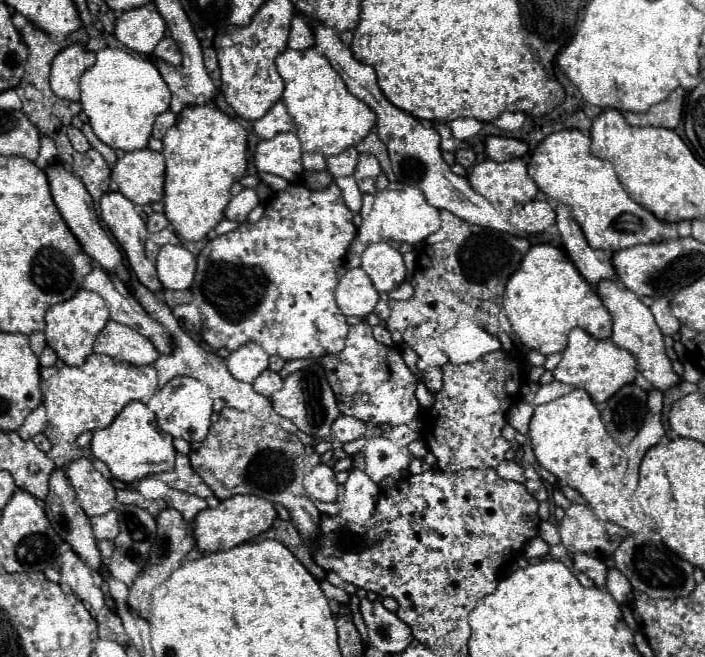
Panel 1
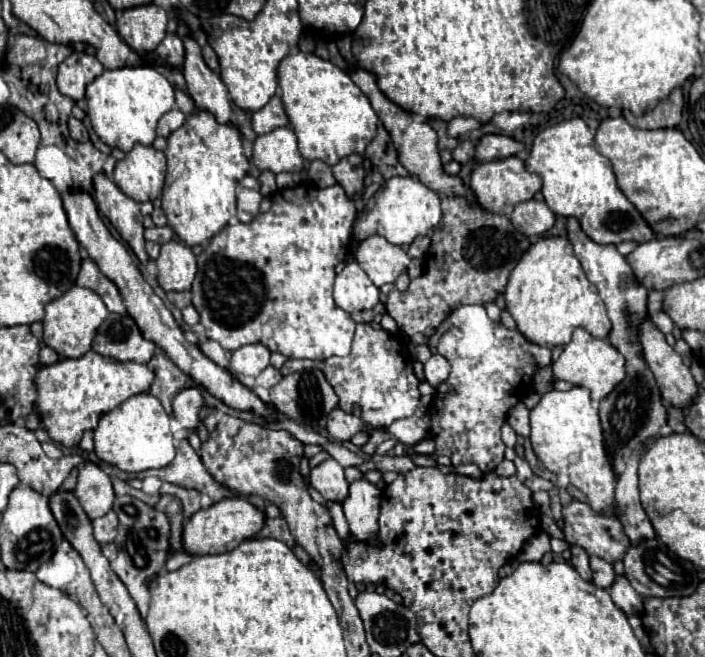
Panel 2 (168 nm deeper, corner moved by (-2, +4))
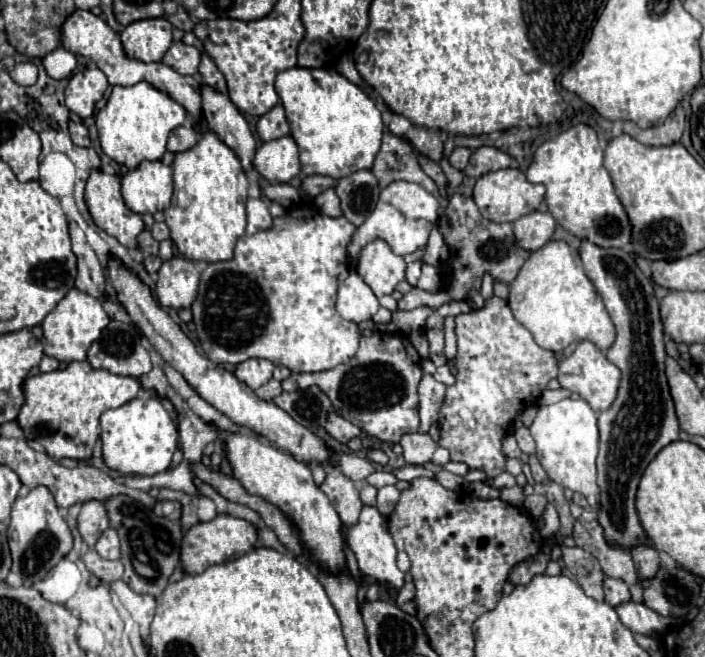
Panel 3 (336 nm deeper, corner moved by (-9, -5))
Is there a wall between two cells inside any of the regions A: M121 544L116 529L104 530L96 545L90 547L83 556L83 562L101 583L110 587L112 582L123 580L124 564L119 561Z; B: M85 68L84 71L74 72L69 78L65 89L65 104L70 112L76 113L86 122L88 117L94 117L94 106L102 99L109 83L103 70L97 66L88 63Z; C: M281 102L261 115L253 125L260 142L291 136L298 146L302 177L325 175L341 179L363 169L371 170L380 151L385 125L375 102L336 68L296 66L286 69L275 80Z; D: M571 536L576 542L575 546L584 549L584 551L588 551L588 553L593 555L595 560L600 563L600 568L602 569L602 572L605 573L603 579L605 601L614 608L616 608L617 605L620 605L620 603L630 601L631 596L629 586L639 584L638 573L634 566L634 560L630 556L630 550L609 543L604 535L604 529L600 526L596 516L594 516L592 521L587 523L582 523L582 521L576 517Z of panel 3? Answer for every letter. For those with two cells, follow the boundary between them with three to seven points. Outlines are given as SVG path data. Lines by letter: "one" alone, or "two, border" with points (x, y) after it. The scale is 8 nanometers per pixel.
A: two, border (91, 547), (104, 558), (118, 560)
B: one
C: two, border (281, 102), (280, 104), (285, 112), (291, 135)
D: two, border (605, 576), (620, 578), (628, 586)

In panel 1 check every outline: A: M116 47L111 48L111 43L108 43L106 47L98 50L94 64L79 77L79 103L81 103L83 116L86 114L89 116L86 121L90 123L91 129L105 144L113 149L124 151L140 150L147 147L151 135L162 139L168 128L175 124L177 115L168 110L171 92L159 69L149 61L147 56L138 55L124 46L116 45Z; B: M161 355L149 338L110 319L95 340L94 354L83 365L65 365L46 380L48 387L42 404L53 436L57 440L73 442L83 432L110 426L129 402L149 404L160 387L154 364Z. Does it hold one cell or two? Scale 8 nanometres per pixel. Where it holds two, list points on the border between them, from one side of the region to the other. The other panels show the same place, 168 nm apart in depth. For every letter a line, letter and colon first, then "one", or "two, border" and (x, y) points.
A: two, border (167, 110), (162, 111), (154, 119), (151, 128), (152, 134)
B: two, border (94, 353), (106, 353), (130, 363), (153, 365)

